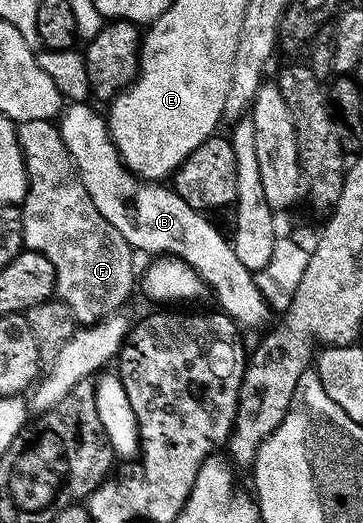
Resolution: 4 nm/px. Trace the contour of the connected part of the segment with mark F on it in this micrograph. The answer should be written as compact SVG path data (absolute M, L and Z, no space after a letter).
M28 120L17 123L17 127L26 159L26 200L21 203L25 249L40 252L52 260L54 289L57 297L71 309L75 323L103 322L110 315L119 313L122 305L129 300L130 293L136 290L135 251L128 240L124 240L124 236L120 236L120 232L116 232L116 228L112 228L112 224L108 224L108 220L96 212L96 204L92 204L84 188L82 177L78 175L78 169L74 167L70 153L58 134L57 125L51 120Z

